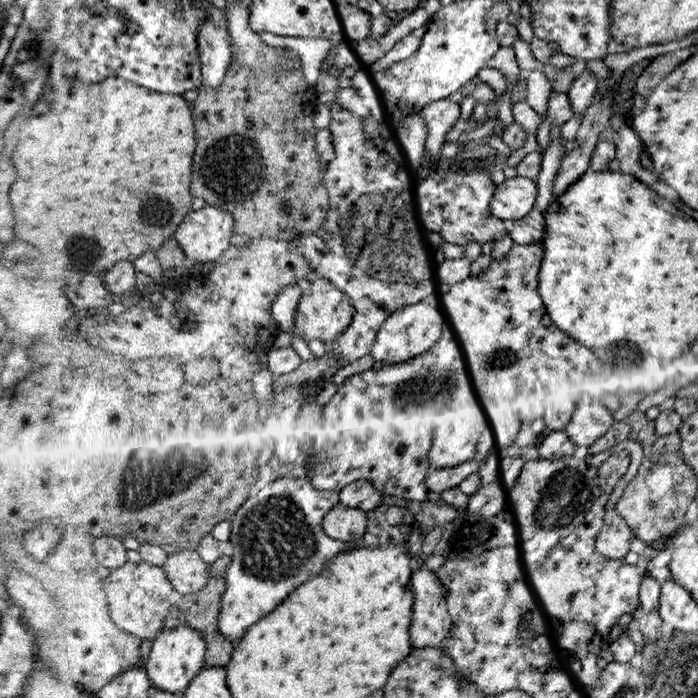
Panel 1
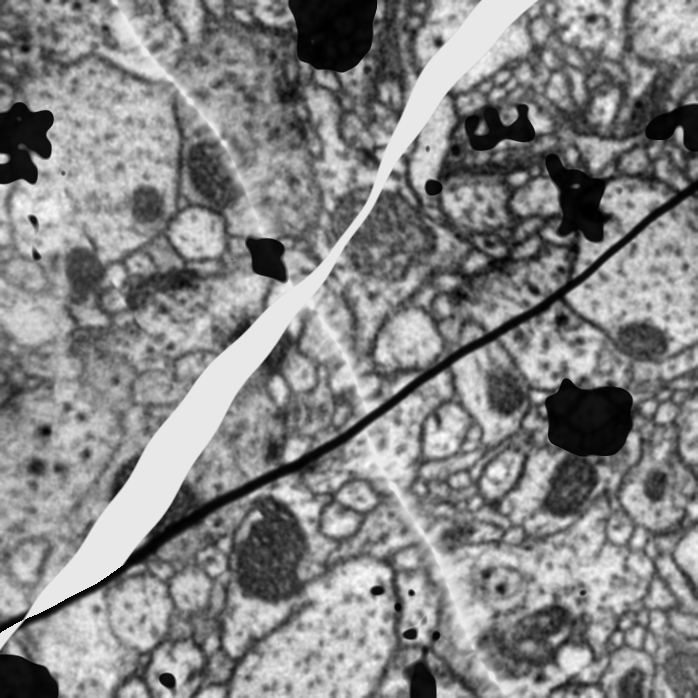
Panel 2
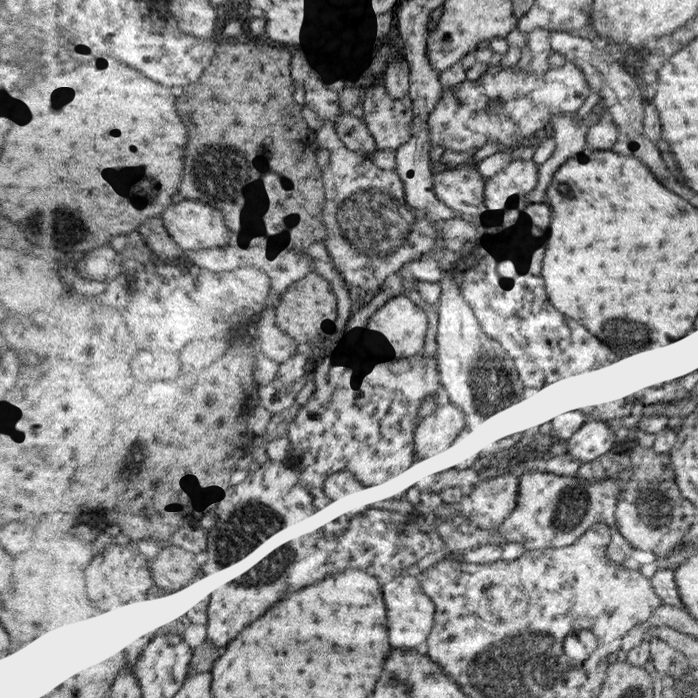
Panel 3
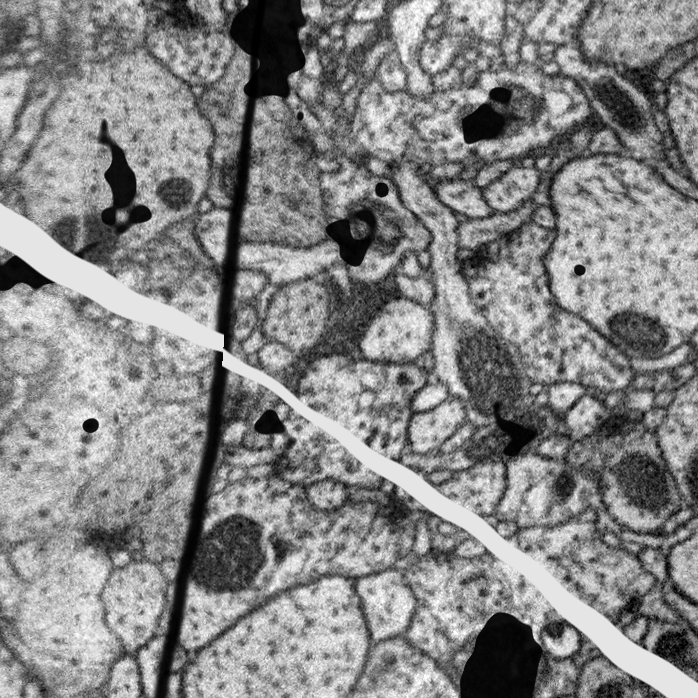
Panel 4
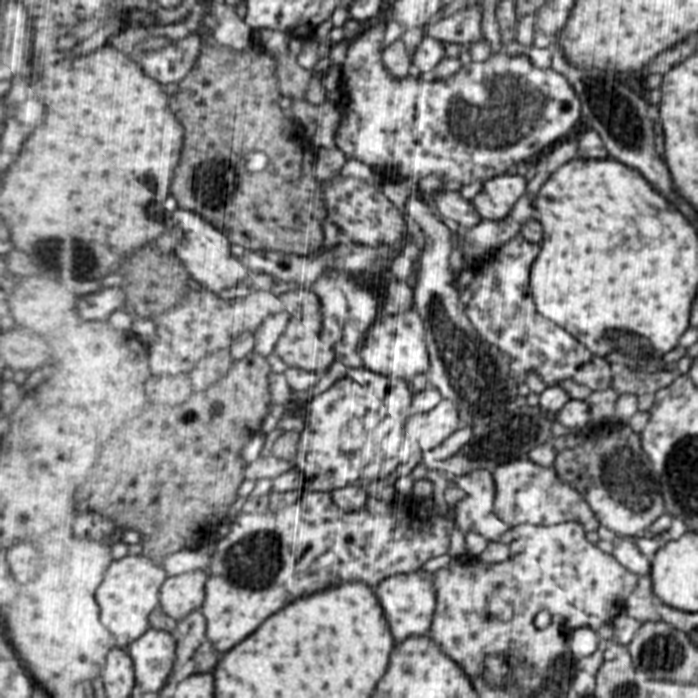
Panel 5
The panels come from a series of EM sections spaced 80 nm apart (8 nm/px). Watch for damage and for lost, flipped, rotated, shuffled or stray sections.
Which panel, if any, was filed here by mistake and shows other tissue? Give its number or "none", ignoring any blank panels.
none

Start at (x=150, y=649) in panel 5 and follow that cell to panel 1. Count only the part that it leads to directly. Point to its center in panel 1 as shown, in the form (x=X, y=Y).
(x=179, y=655)

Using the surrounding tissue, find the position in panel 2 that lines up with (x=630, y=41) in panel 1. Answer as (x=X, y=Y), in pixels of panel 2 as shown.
(x=659, y=45)

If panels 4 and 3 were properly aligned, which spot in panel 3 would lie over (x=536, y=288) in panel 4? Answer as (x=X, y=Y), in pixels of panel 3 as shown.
(x=527, y=292)

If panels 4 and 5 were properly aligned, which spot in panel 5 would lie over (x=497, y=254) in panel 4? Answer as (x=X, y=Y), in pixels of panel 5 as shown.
(x=489, y=264)

